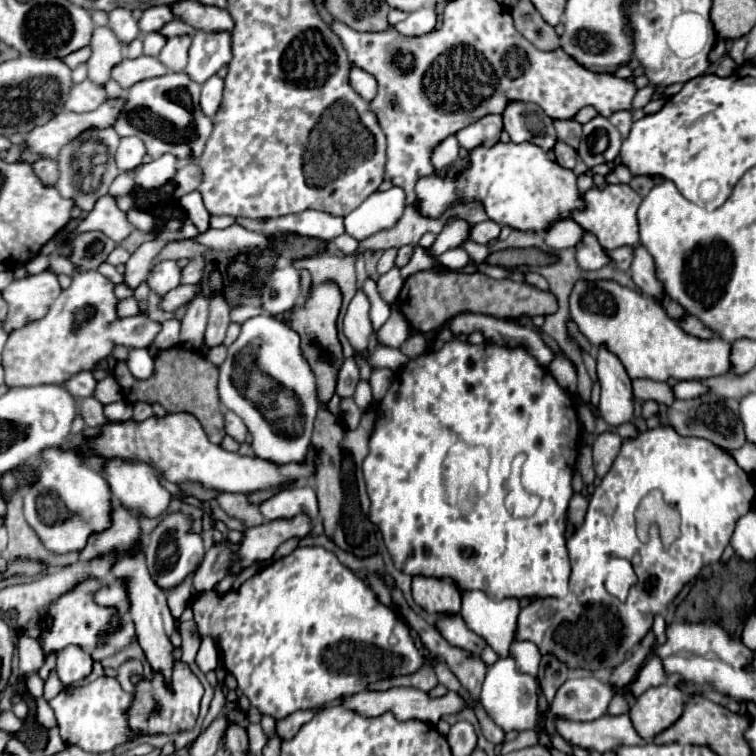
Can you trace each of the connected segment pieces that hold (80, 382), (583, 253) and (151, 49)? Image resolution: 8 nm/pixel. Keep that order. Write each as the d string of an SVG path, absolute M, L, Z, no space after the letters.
M83 370L79 374L75 374L75 378L69 378L67 382L63 382L61 386L67 386L67 390L71 390L71 394L75 394L75 398L87 398L93 396L97 380L93 378L91 372Z
M583 232L583 238L575 246L575 258L583 270L599 270L609 264L605 250L599 246L597 238L591 232Z
M151 32L143 36L143 54L145 56L157 56L161 52L161 48L165 46L167 38L161 32Z

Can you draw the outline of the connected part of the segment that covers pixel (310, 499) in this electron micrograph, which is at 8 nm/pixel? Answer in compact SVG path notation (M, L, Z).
M297 486L283 490L259 506L267 520L295 518L295 514L307 514L311 520L317 518L317 498L315 490L309 486Z

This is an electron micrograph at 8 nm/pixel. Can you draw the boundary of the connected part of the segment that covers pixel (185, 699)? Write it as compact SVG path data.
M175 660L169 684L163 680L163 674L159 672L153 672L153 678L133 674L131 684L135 686L135 692L129 708L125 710L125 716L131 732L135 734L133 740L145 734L177 734L195 726L203 698L203 686L185 662Z

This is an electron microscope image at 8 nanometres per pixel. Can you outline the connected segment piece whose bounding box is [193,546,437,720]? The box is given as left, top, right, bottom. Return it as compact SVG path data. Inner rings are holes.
M299 546L299 548L295 548L289 556L273 562L267 568L263 568L253 578L249 578L237 592L229 592L223 598L217 598L217 592L213 592L213 590L193 596L193 614L195 614L193 618L195 618L197 626L199 626L199 634L201 636L207 636L209 634L209 636L213 636L215 640L221 642L221 646L225 650L225 668L237 678L239 690L249 698L251 706L255 706L261 714L267 714L267 716L271 716L275 720L277 718L285 718L285 716L289 716L289 714L293 714L297 710L313 710L313 708L327 706L327 704L331 704L333 700L337 700L341 696L347 696L347 694L355 694L355 692L365 690L367 684L371 684L371 682L379 682L379 680L393 678L393 676L415 674L427 662L431 666L437 664L437 660L427 660L419 652L419 648L415 646L415 642L411 638L409 626L403 620L399 620L397 612L393 608L385 606L385 604L381 604L377 600L375 592L369 588L369 584L365 584L347 566L343 566L333 552L329 552L325 548L319 548L319 546Z

